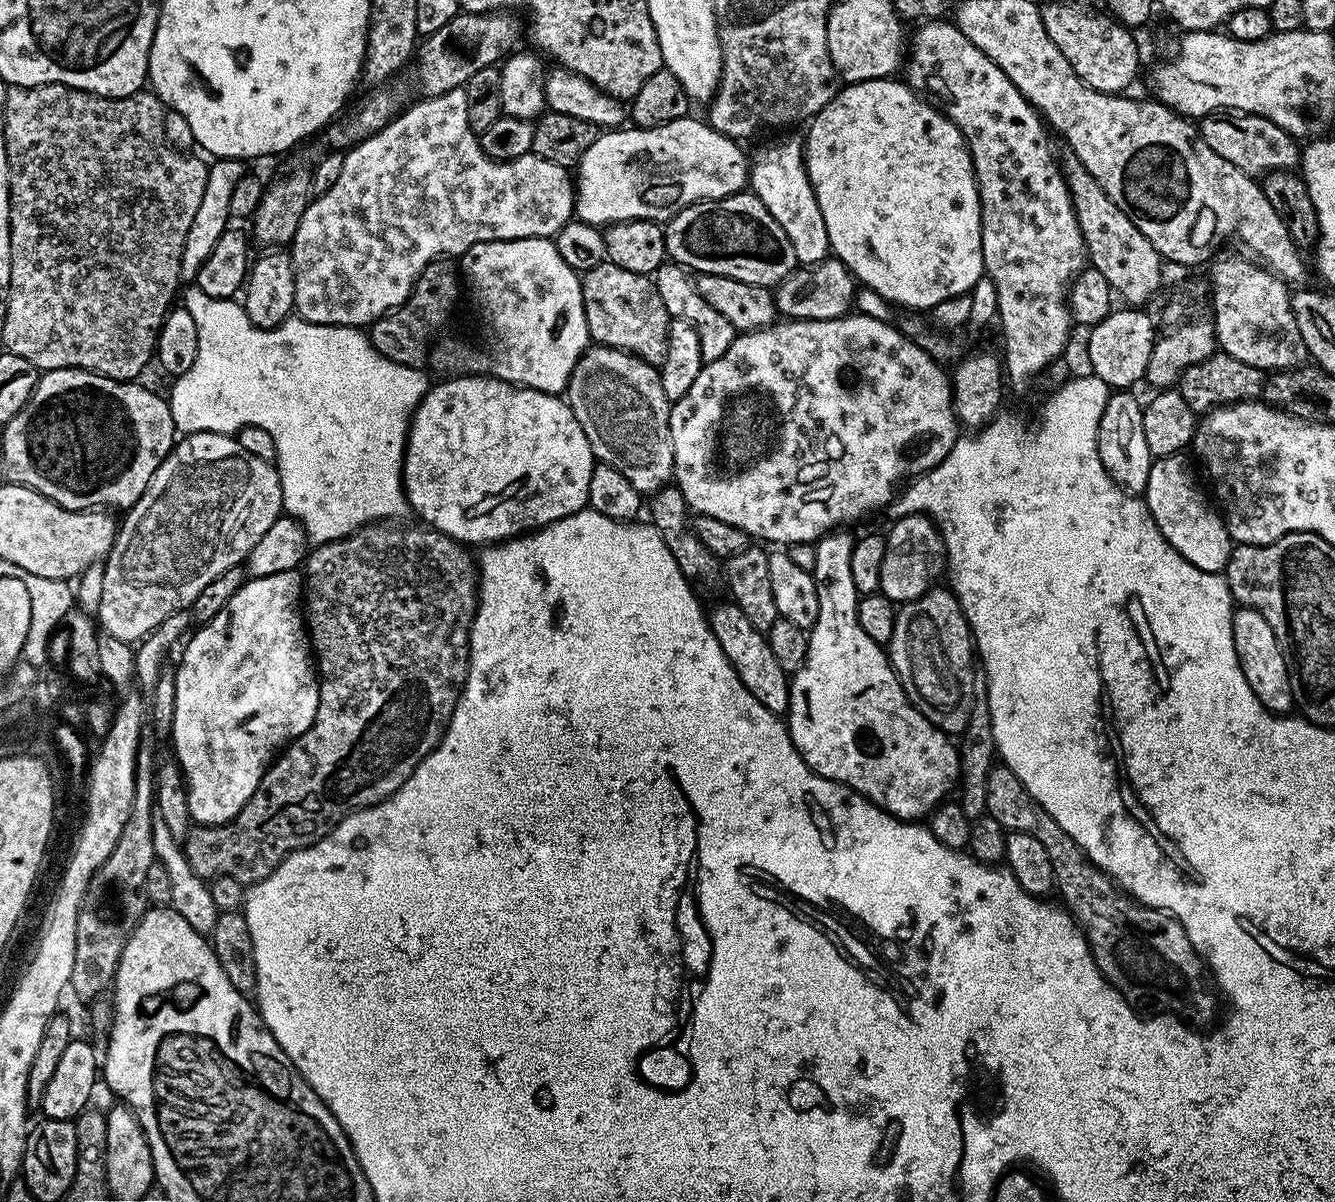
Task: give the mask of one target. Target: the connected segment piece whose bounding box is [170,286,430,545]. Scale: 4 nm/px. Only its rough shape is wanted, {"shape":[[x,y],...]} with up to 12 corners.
{"shape":[[189,287],[181,433],[274,438],[313,545],[409,511],[430,380],[361,329]]}

